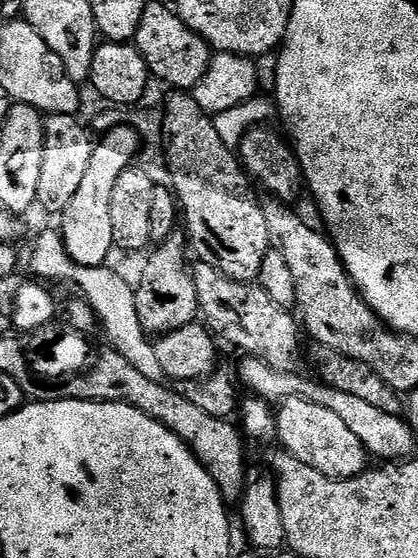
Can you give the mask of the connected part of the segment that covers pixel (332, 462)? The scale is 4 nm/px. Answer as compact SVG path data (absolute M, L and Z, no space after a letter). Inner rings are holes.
M286 399L276 411L276 438L287 454L331 479L354 479L370 467L368 450L338 413L309 399Z

